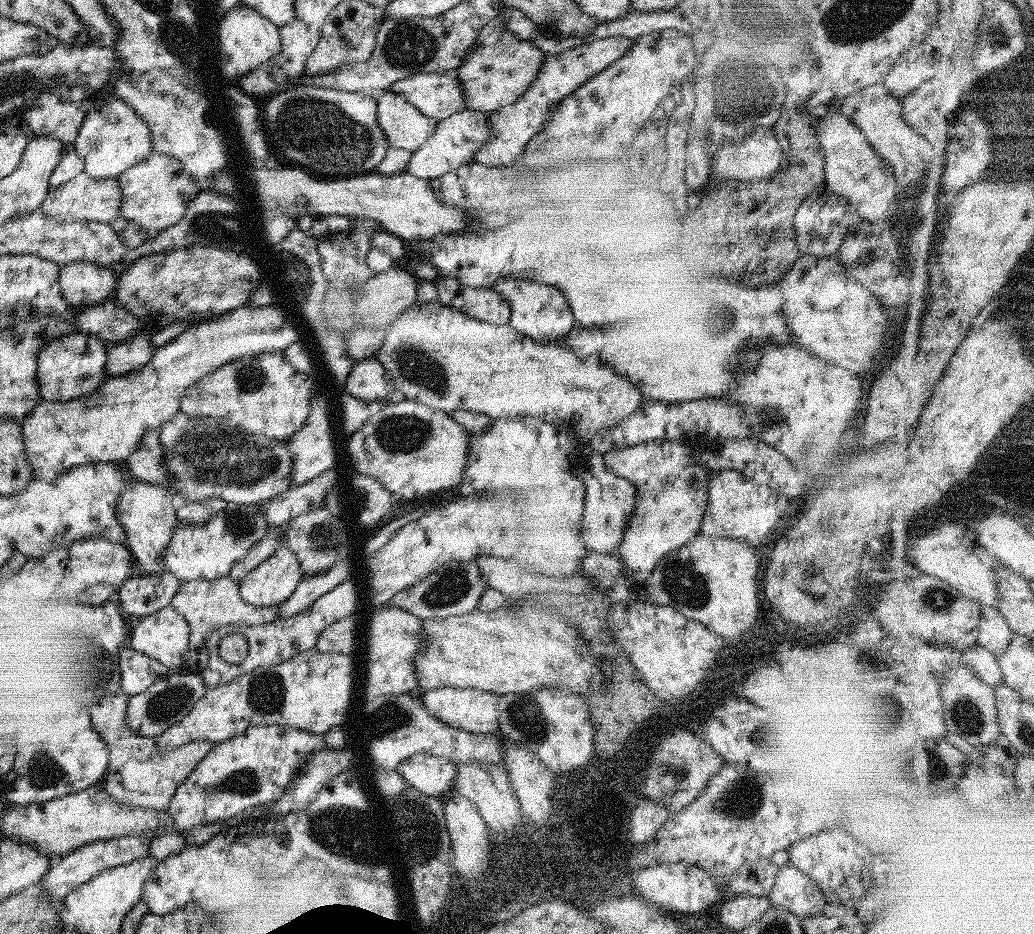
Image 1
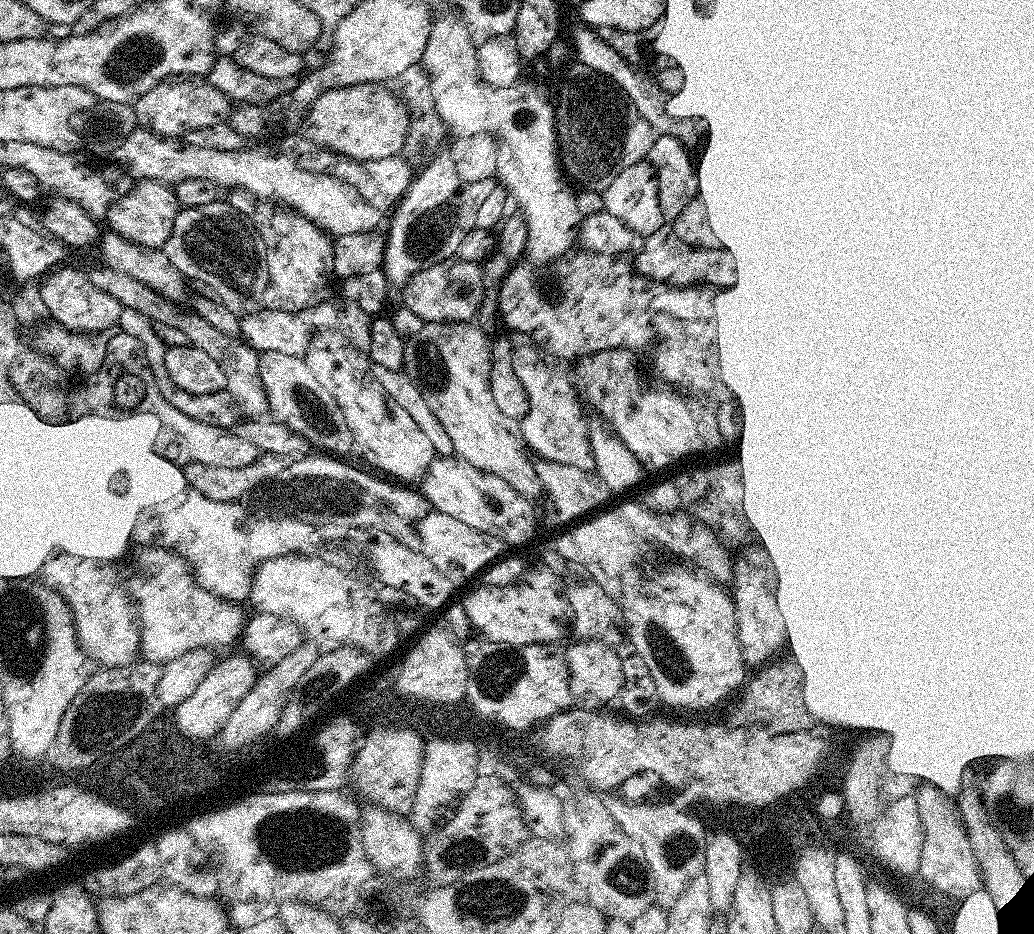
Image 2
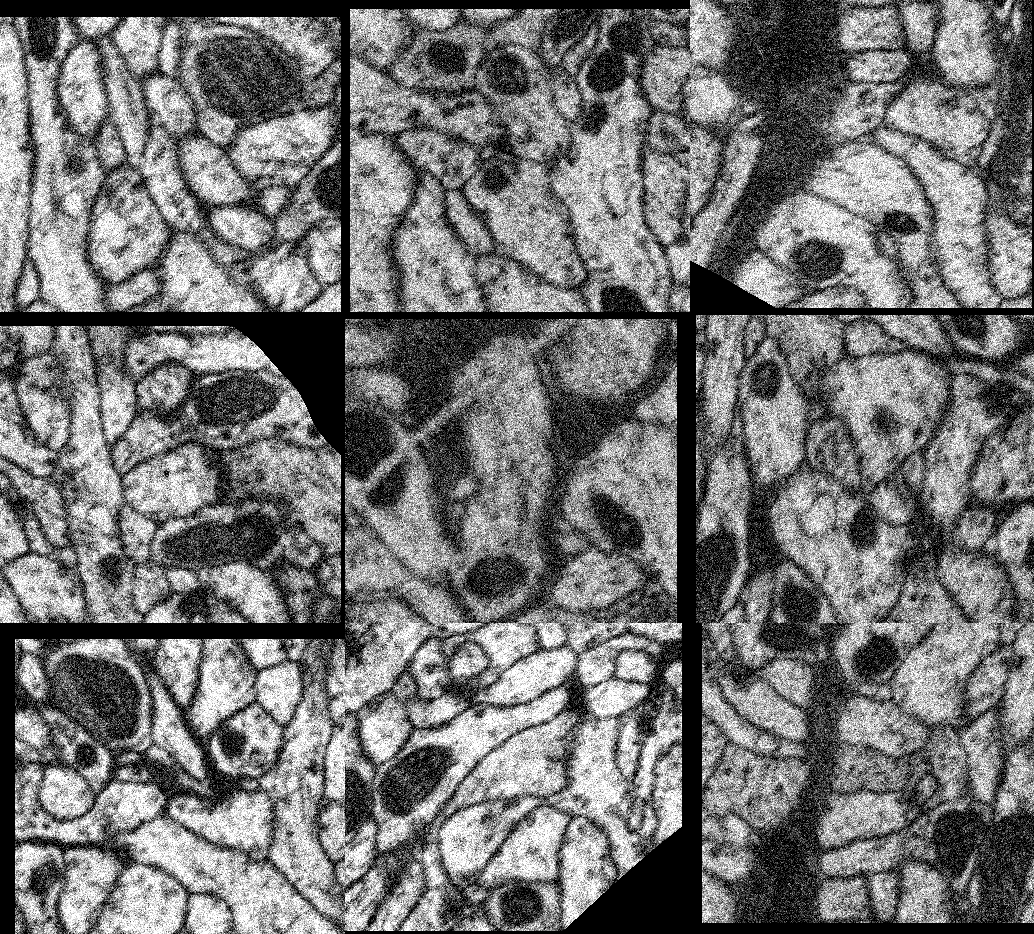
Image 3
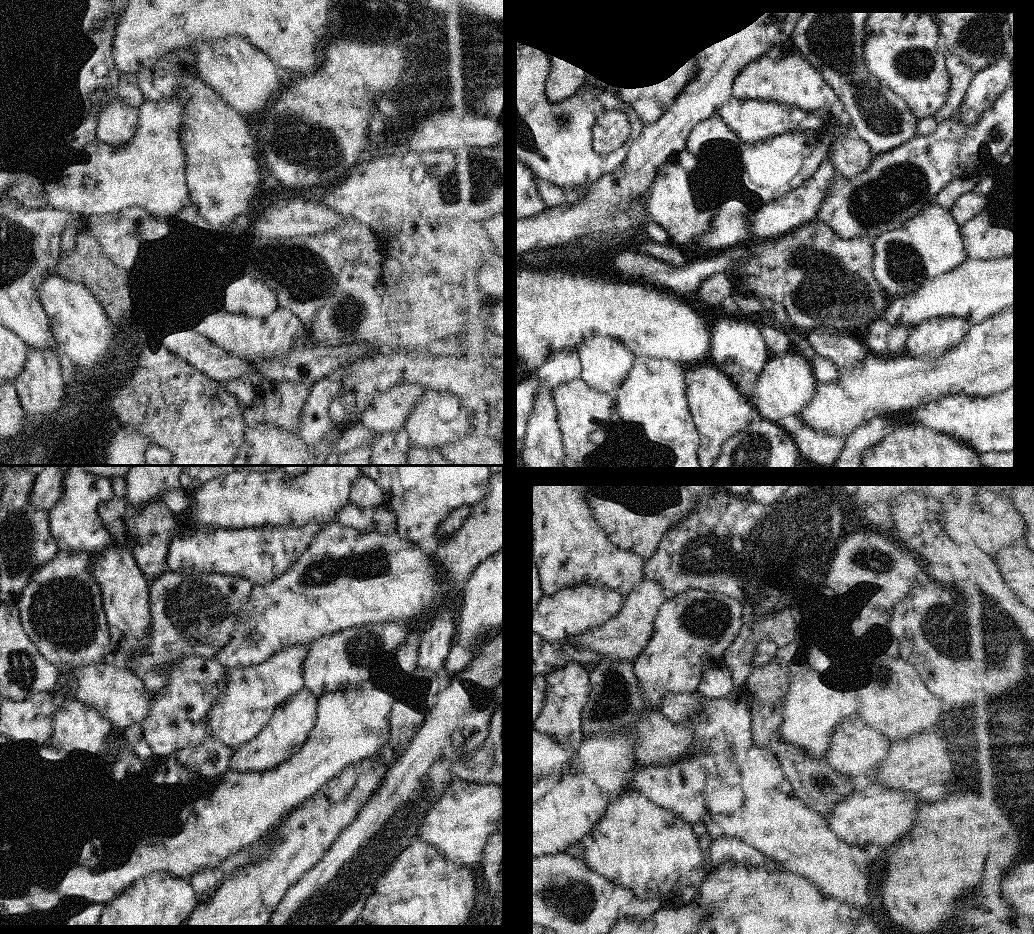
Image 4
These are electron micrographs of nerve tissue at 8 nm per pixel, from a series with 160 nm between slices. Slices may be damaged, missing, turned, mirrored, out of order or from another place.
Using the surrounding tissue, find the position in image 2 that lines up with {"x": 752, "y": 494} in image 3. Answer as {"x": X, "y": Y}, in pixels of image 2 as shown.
{"x": 404, "y": 481}

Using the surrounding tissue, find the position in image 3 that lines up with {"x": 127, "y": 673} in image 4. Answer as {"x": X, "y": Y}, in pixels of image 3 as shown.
{"x": 260, "y": 173}

